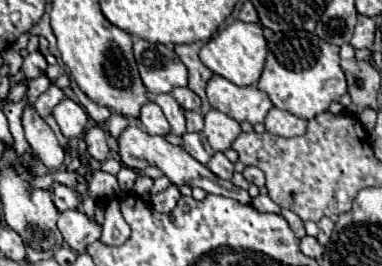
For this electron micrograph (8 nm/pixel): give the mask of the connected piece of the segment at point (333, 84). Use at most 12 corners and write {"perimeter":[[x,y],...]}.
{"perimeter":[[271,33],[257,87],[301,119],[347,91],[337,45]]}

